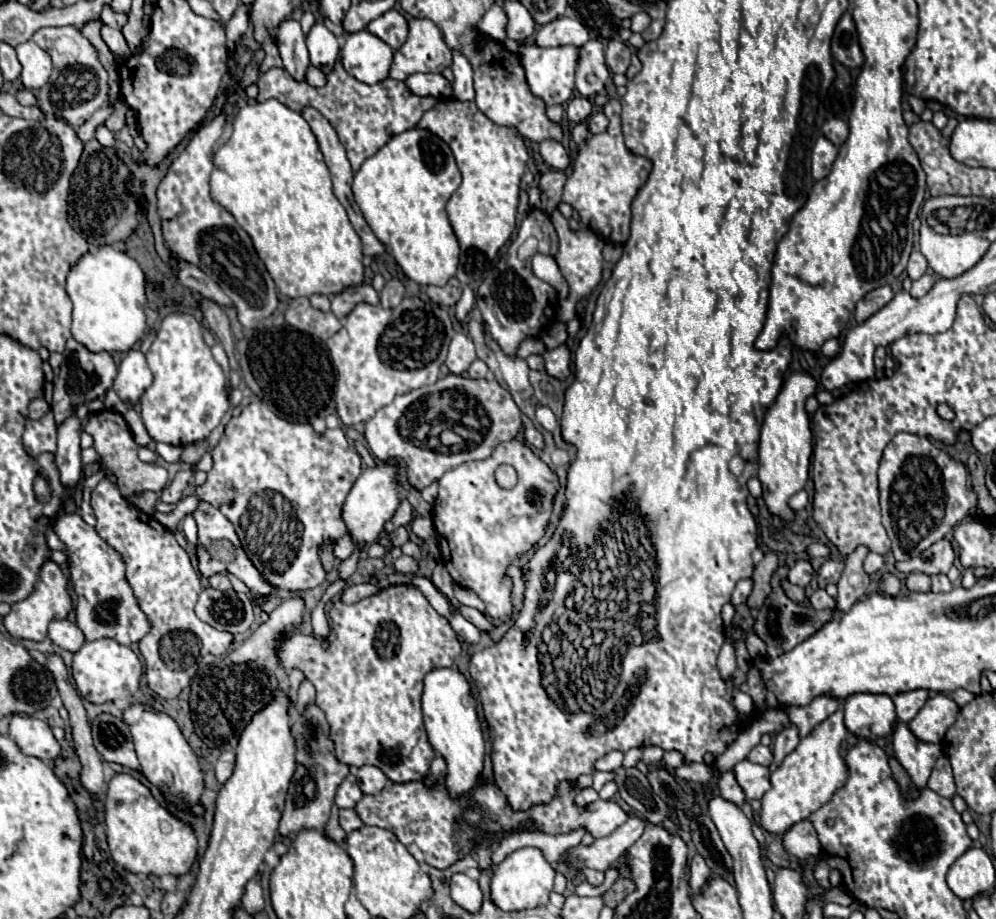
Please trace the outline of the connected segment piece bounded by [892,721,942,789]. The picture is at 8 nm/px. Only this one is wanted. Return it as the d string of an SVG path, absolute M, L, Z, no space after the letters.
M898 721L892 731L892 745L896 759L910 773L914 785L924 789L936 759L942 755L942 747L920 741L902 721Z

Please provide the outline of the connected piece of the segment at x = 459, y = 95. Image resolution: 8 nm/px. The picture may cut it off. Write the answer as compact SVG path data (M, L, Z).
M454 49L454 97L460 101L474 101L474 85L472 85L472 67L468 59Z

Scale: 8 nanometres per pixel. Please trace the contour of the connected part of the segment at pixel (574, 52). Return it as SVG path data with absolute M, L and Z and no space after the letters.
M522 43L516 51L522 57L524 69L526 69L526 81L530 85L530 91L544 99L546 105L566 105L574 95L574 73L576 73L576 61L580 59L580 47L564 45L556 49L542 49L534 43Z

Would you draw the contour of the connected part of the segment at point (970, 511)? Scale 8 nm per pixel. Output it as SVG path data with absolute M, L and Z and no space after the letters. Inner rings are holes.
M898 433L886 445L878 467L878 489L880 489L882 525L886 527L888 537L892 541L892 555L896 561L908 561L920 555L924 549L942 539L966 517L980 517L978 497L972 497L972 491L968 489L968 473L964 465L920 435Z

